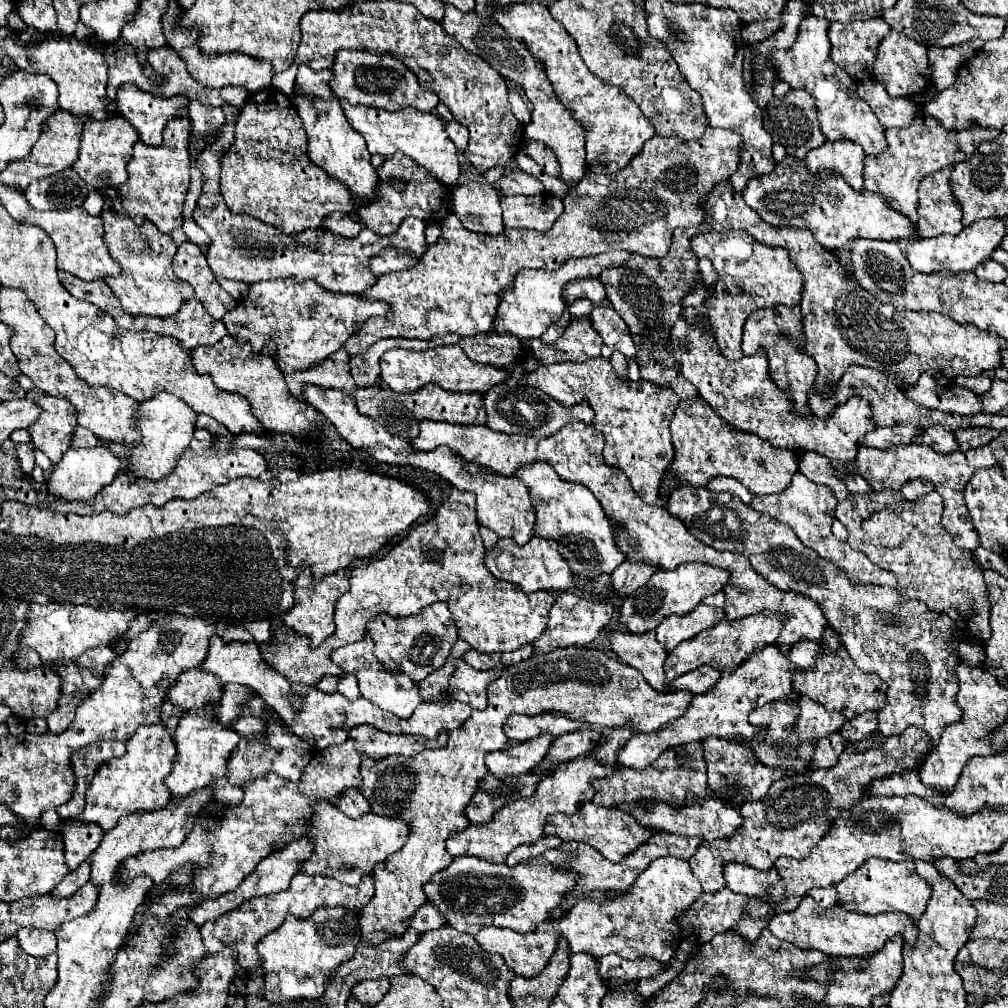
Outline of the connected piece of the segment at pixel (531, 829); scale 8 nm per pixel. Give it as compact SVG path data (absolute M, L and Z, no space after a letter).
M621 727L621 731L603 731L603 743L599 743L599 747L595 747L595 751L591 751L591 755L575 757L569 763L565 763L563 767L559 767L555 773L543 777L543 783L539 783L539 787L535 789L535 795L531 795L527 799L517 799L515 803L507 803L507 807L503 807L503 811L499 811L499 815L495 815L495 819L491 819L491 823L485 823L479 827L467 825L463 831L451 835L451 839L447 839L447 851L453 857L473 855L473 857L485 859L489 863L503 863L505 857L517 845L523 845L523 843L529 845L543 835L543 825L549 815L553 815L553 813L573 815L573 813L577 813L579 803L591 801L595 795L591 781L613 775L619 769L615 755L619 755L623 743L627 743L627 739L631 739L631 737L633 735L631 735L631 731L627 731L627 727Z

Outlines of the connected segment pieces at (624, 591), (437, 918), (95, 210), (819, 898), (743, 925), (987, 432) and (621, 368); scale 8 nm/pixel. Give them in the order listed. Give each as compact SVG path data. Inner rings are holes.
M625 561L613 571L613 587L617 595L621 597L631 595L637 587L643 587L655 571L657 569L651 567L649 563L627 563Z
M425 903L423 907L419 907L419 911L415 911L415 917L411 919L411 927L415 927L421 933L437 929L441 925L445 925L445 917L439 911L435 911L431 903Z
M91 189L89 195L87 195L87 199L85 199L85 203L83 203L83 207L85 207L91 215L99 215L101 209L103 209L103 203L105 203L105 197L103 197L99 191Z
M827 887L827 889L811 889L809 895L815 899L815 903L823 909L837 905L837 891L835 887Z
M741 919L741 923L733 931L741 933L747 941L755 941L761 935L761 931L767 927L767 923L769 923L769 919L757 919L757 921Z
M967 427L967 429L955 431L955 437L959 441L959 449L967 451L967 449L975 449L975 447L989 444L995 437L999 436L999 433L999 431L989 427Z
M614 351L610 359L610 362L621 378L629 380L627 379L627 359L623 355L623 353L619 351Z

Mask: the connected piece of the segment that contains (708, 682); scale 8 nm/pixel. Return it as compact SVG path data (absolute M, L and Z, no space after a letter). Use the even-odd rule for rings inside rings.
M697 667L687 675L679 675L679 679L671 681L671 689L687 689L691 693L703 693L715 687L715 669L713 667Z

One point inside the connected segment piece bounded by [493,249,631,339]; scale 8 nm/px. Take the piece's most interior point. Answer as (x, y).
(535, 300)

